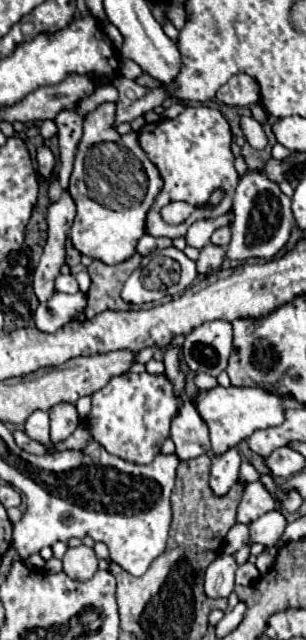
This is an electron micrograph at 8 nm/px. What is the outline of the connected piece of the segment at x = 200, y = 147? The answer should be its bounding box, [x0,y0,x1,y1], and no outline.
[140,107,238,239]

